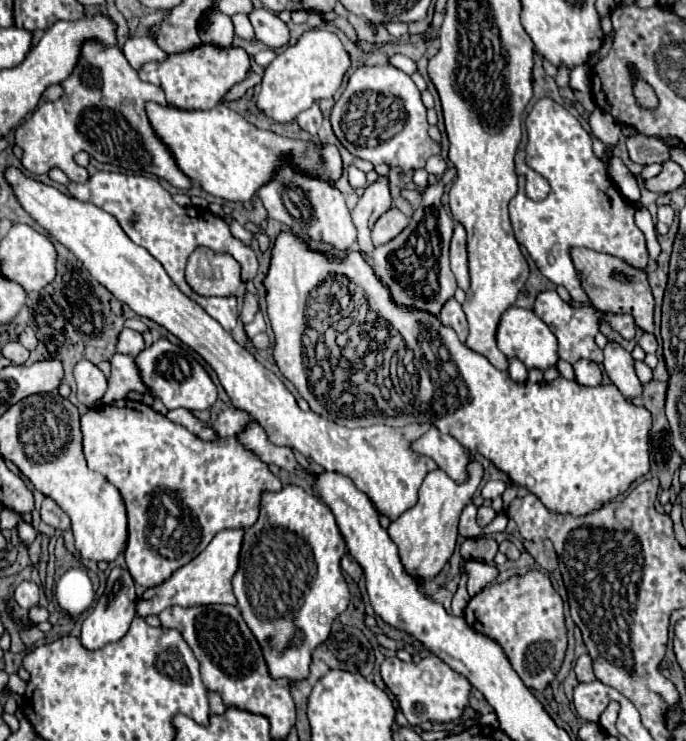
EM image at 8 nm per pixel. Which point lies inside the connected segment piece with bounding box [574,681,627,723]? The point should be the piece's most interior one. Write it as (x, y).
(590, 699)

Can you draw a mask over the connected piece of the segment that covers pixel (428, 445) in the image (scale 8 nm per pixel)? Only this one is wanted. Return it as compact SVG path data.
M434 425L418 439L412 441L412 449L436 461L436 465L446 471L454 481L466 481L468 449L464 449L454 437L440 433Z

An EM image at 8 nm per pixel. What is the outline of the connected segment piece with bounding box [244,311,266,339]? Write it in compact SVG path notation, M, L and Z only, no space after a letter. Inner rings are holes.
M258 311L256 313L254 321L252 321L250 325L246 325L244 329L246 329L246 335L248 335L250 339L252 339L254 335L258 335L258 333L262 333L262 331L266 329L266 321L264 321L264 315L262 315L262 313Z

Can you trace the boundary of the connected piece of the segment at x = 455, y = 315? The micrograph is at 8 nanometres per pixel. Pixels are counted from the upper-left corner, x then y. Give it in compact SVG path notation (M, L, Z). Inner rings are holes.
M450 299L442 307L440 321L442 321L442 325L454 329L462 343L466 341L466 337L468 337L468 323L466 323L466 315L464 315L464 311L462 311L462 307L460 307L460 303L456 299Z

